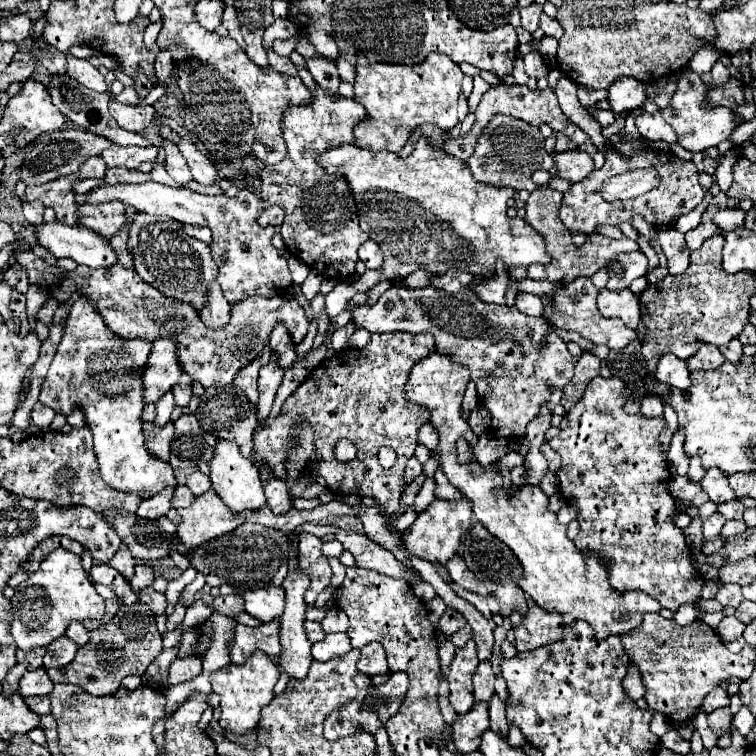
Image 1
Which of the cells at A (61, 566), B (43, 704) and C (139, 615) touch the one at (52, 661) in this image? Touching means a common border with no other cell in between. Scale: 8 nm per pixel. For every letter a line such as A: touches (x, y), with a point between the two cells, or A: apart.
A: touches (54, 640)
B: apart
C: touches (67, 665)

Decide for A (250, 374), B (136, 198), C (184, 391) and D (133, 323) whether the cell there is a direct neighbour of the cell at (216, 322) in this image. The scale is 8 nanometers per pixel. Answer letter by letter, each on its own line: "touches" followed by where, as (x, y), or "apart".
A: apart
B: touches (223, 293)
C: apart
D: touches (213, 329)

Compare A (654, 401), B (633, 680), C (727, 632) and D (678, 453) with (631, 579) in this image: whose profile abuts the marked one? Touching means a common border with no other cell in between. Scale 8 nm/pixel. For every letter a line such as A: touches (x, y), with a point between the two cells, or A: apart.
A: touches (650, 416)
B: apart
C: apart
D: touches (667, 464)

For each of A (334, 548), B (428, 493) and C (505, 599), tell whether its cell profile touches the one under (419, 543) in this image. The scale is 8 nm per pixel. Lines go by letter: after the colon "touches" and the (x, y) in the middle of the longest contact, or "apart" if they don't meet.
A: apart
B: touches (427, 505)
C: touches (461, 536)

